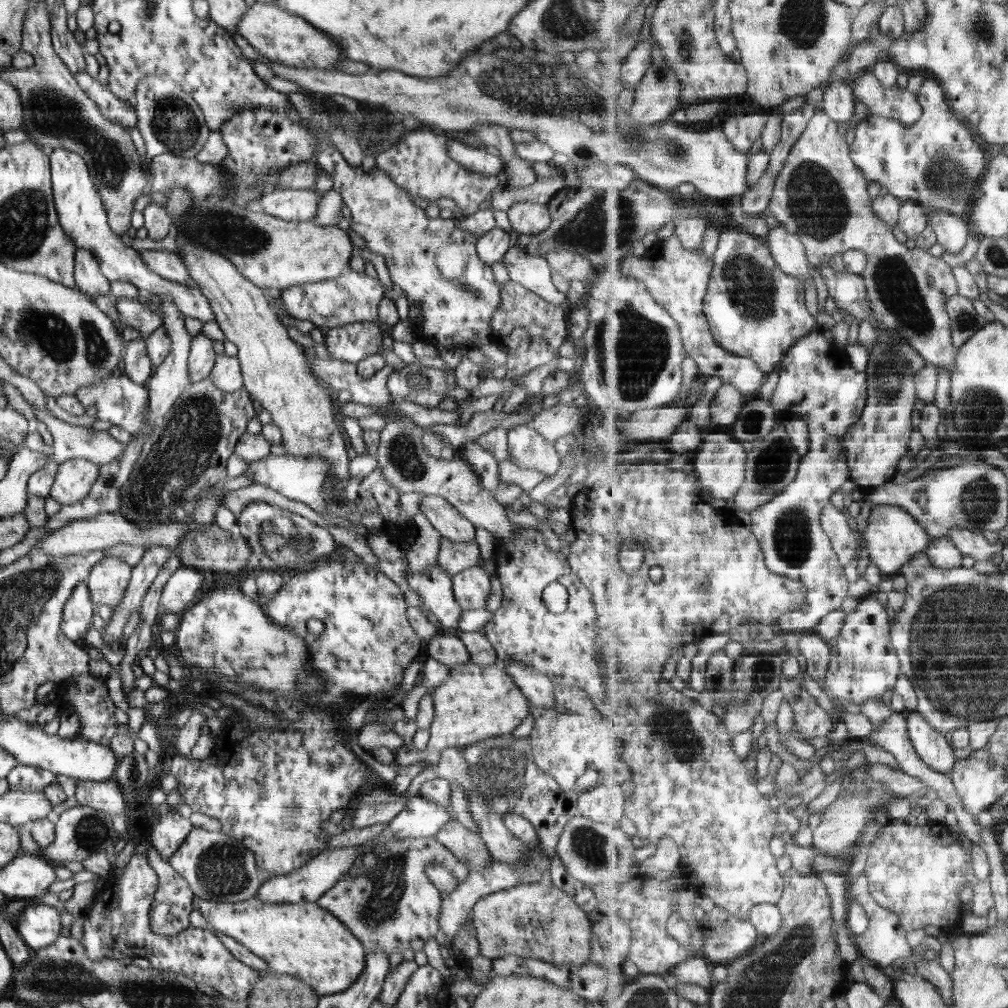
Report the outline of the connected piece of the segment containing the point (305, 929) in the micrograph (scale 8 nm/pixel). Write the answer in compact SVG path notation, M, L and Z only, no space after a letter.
M193 896L193 898L194 909L201 912L201 915L209 922L209 927L212 930L215 929L217 932L230 936L234 938L236 942L243 944L246 948L249 948L250 952L253 952L256 954L256 956L259 956L262 960L267 962L271 973L292 977L295 979L295 981L304 984L308 988L314 989L320 997L323 997L324 995L333 995L334 993L339 993L346 990L349 986L353 985L355 980L358 980L358 977L365 969L366 953L360 940L358 940L357 937L352 934L351 930L348 930L348 927L345 924L342 924L342 922L340 922L340 920L338 920L338 918L336 918L331 912L328 912L325 908L322 908L318 902L313 903L302 901L299 903L268 904L262 902L258 897L252 897L242 902L216 903L208 900L202 900L201 898L196 898L196 896Z

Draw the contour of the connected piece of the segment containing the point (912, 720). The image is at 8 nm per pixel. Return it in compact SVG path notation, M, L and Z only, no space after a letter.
M907 711L912 740L920 756L940 772L951 773L960 763L957 747L919 711Z

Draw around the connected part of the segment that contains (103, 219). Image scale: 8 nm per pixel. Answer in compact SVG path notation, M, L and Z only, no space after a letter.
M54 149L49 157L49 162L53 200L58 219L60 220L60 226L66 236L73 240L77 249L85 248L92 253L92 256L98 262L102 275L113 286L119 282L130 283L138 290L146 289L159 297L165 296L165 298L169 298L186 317L198 318L203 323L215 320L215 314L209 300L199 288L190 288L184 283L176 283L160 278L158 274L154 274L142 262L140 252L129 247L119 235L112 232L107 223L107 215L100 194L94 187L87 165L78 154L65 149Z

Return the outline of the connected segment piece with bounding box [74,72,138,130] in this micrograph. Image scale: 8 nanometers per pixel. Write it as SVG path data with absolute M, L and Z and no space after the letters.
M87 72L74 74L80 88L99 106L108 120L116 122L126 130L137 127L137 112L126 101L120 100L112 91L92 78Z

